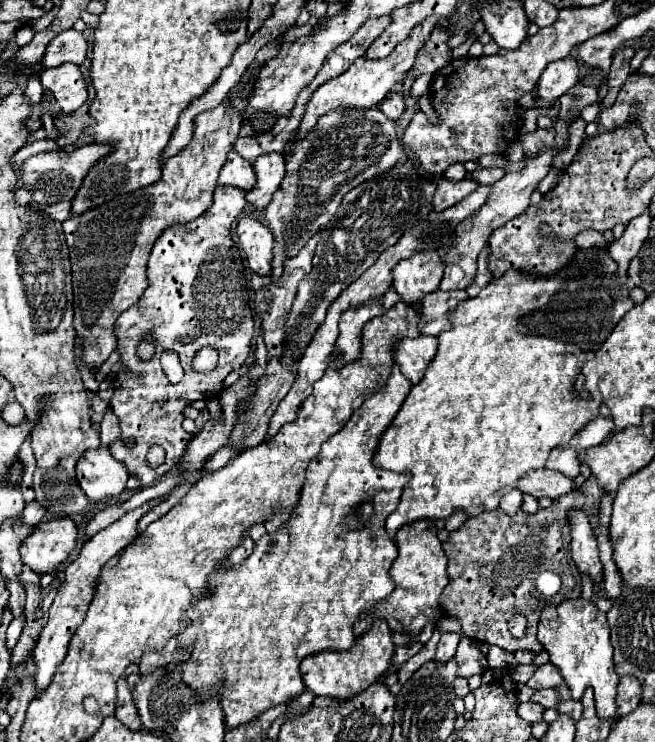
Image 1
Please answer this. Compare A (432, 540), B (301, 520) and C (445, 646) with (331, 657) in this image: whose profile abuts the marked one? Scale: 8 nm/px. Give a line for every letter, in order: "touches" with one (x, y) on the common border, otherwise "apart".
A: touches (385, 621)
B: touches (317, 652)
C: apart

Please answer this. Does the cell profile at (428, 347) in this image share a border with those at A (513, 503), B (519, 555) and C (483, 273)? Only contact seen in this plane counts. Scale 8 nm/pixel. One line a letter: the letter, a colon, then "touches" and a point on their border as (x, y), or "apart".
A: apart
B: apart
C: apart

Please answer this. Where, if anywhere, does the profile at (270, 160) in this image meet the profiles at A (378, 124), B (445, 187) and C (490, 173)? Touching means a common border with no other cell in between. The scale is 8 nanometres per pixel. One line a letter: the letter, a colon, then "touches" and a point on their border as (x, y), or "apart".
A: touches (281, 180)
B: apart
C: apart

